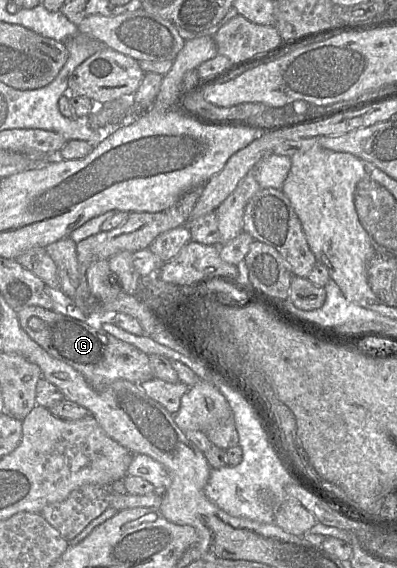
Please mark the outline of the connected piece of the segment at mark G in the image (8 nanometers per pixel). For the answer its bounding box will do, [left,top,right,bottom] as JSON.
[17,306,154,389]

